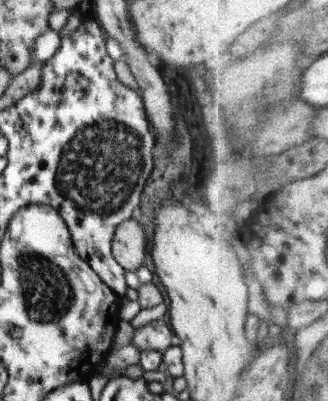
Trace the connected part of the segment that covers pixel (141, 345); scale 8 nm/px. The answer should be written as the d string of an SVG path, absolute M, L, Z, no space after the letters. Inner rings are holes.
M159 317L133 330L129 343L133 343L139 350L151 349L162 353L168 346L171 346L171 336L170 326L167 326L163 317Z

